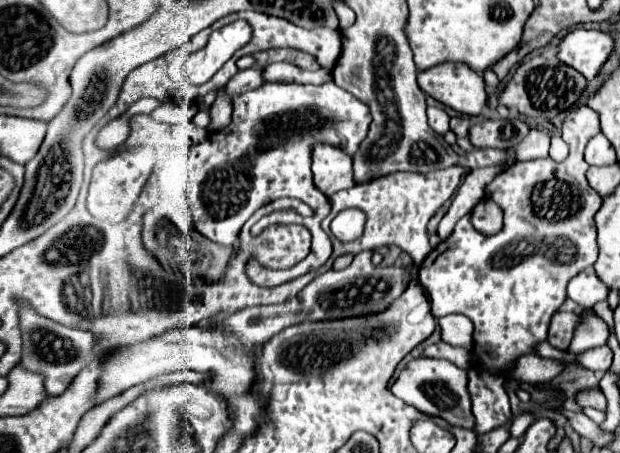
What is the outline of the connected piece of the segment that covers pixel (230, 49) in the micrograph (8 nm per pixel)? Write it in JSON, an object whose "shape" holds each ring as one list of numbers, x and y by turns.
{"shape":[[235,21,217,29,207,47,187,59,185,73,193,85,209,81,234,53,249,43,253,29,247,21]]}

